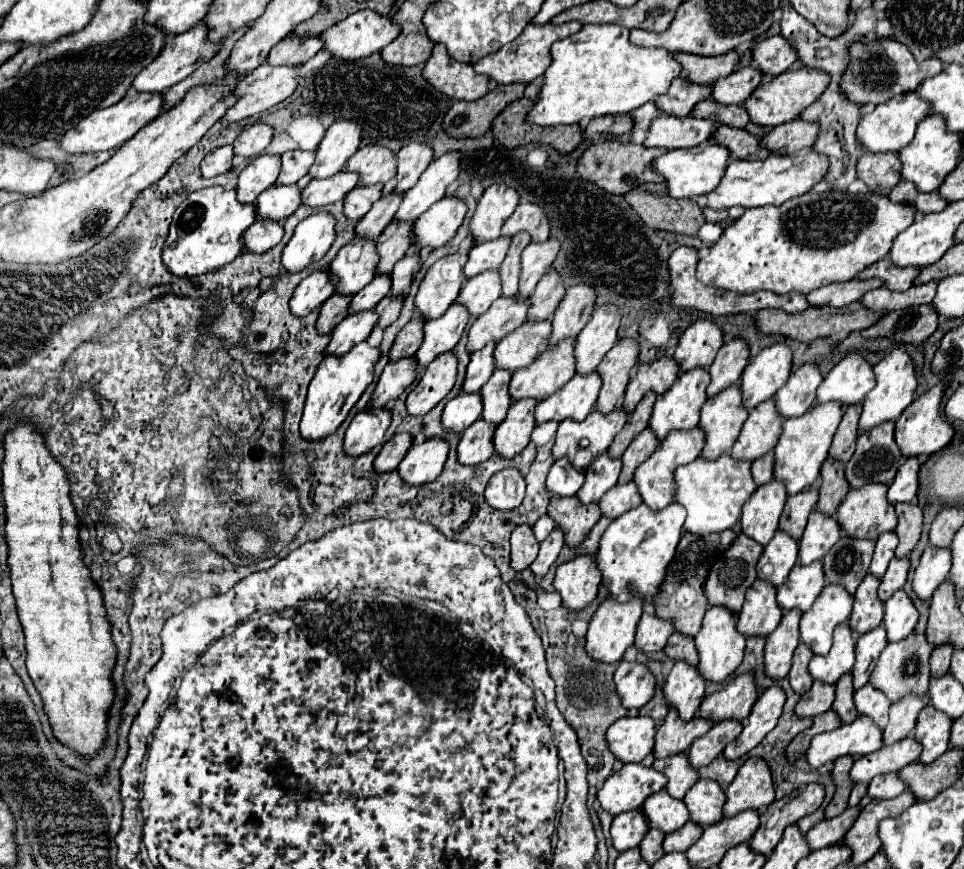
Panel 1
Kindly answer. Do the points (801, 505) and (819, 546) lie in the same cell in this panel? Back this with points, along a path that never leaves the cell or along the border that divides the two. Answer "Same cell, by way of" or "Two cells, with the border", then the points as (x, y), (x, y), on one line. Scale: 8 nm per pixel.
Two cells, with the border (798, 541), (801, 539), (801, 536), (805, 531), (809, 516), (815, 508)

